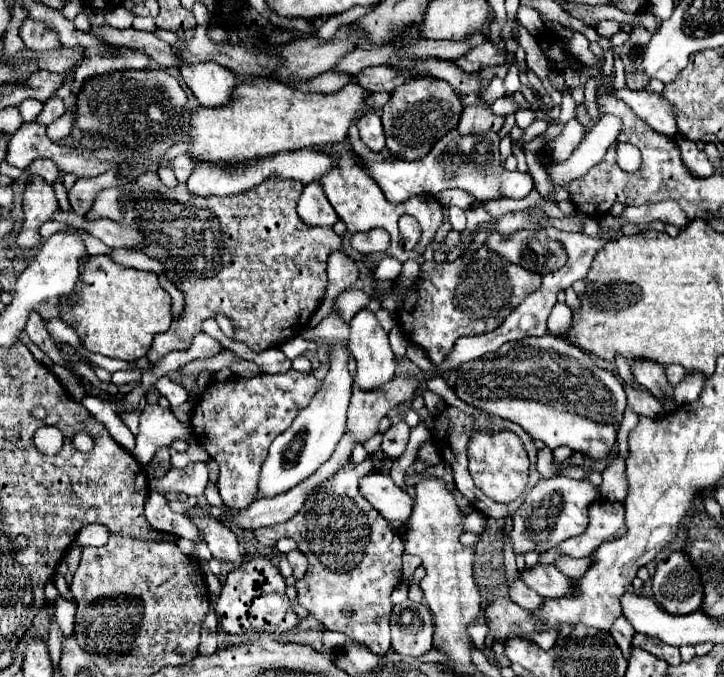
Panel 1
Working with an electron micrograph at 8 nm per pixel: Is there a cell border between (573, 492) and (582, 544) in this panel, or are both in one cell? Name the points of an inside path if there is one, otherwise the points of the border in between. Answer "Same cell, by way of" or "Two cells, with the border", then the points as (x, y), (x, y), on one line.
Two cells, with the border (539, 554), (550, 551), (552, 548), (555, 548), (555, 545), (583, 533), (589, 526), (589, 507), (600, 498)

